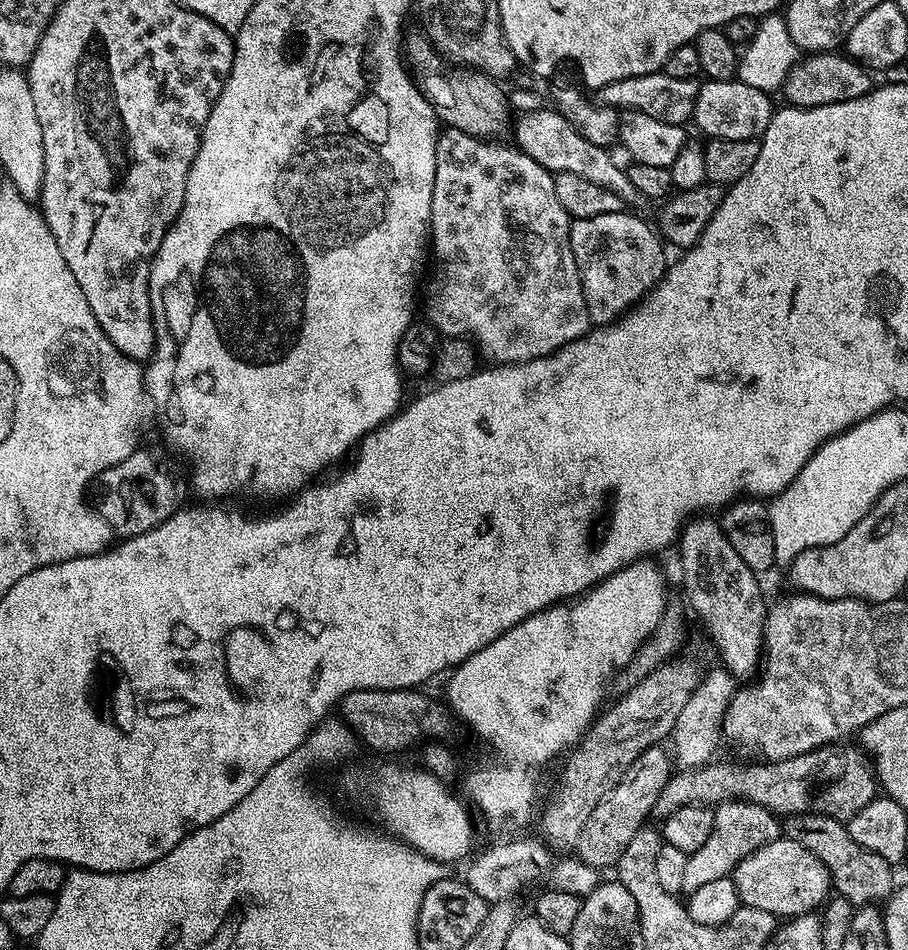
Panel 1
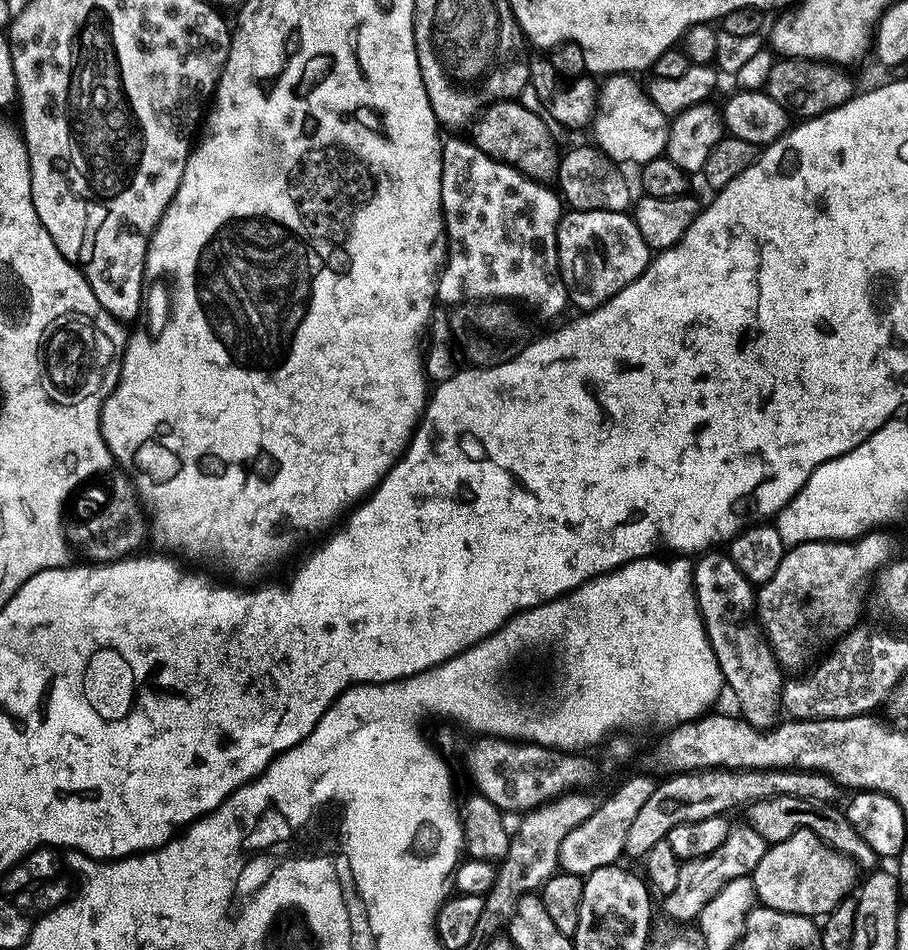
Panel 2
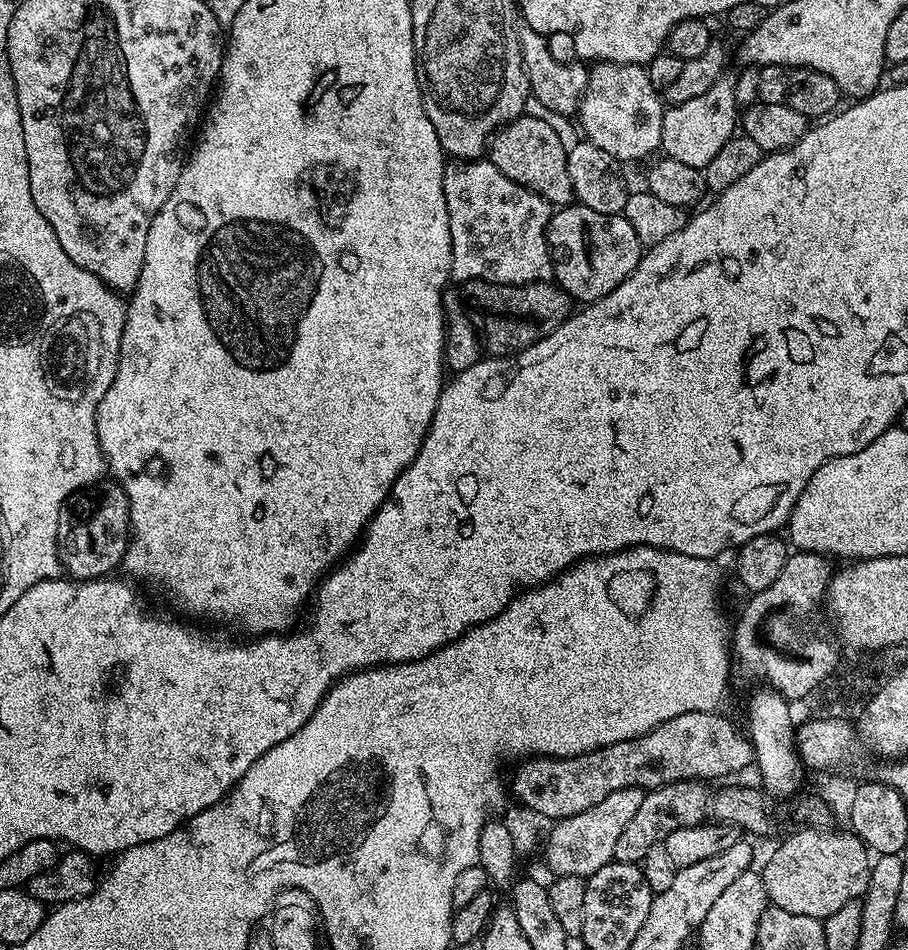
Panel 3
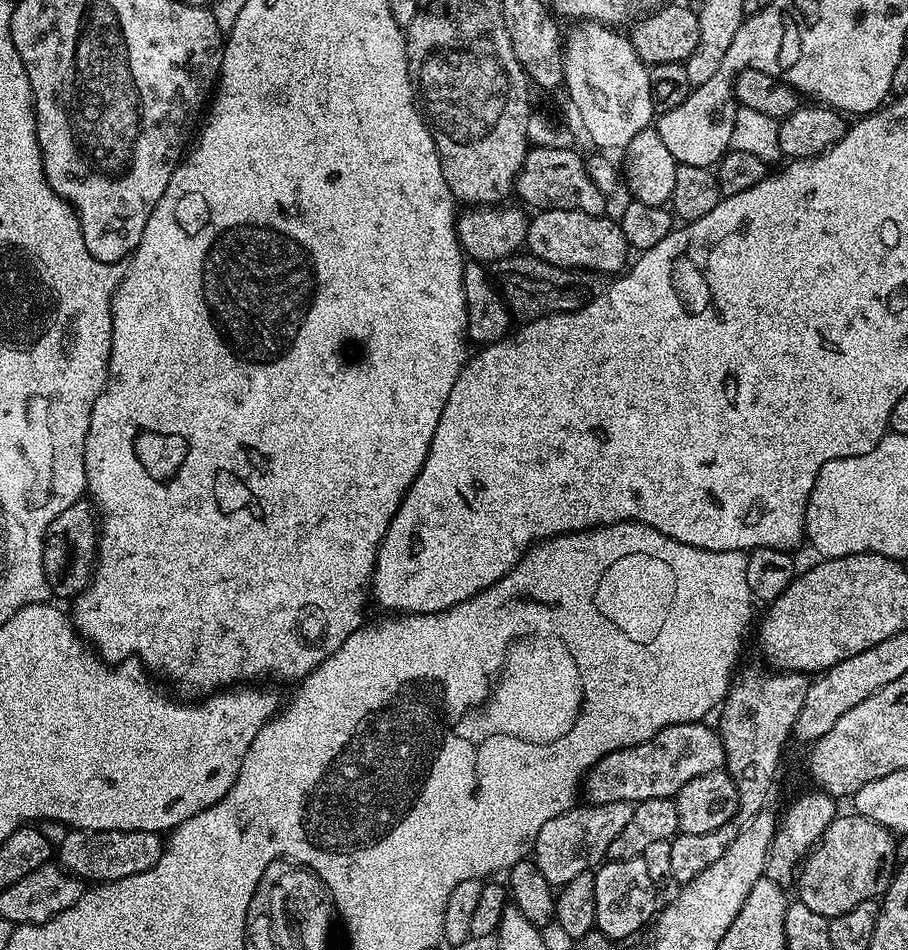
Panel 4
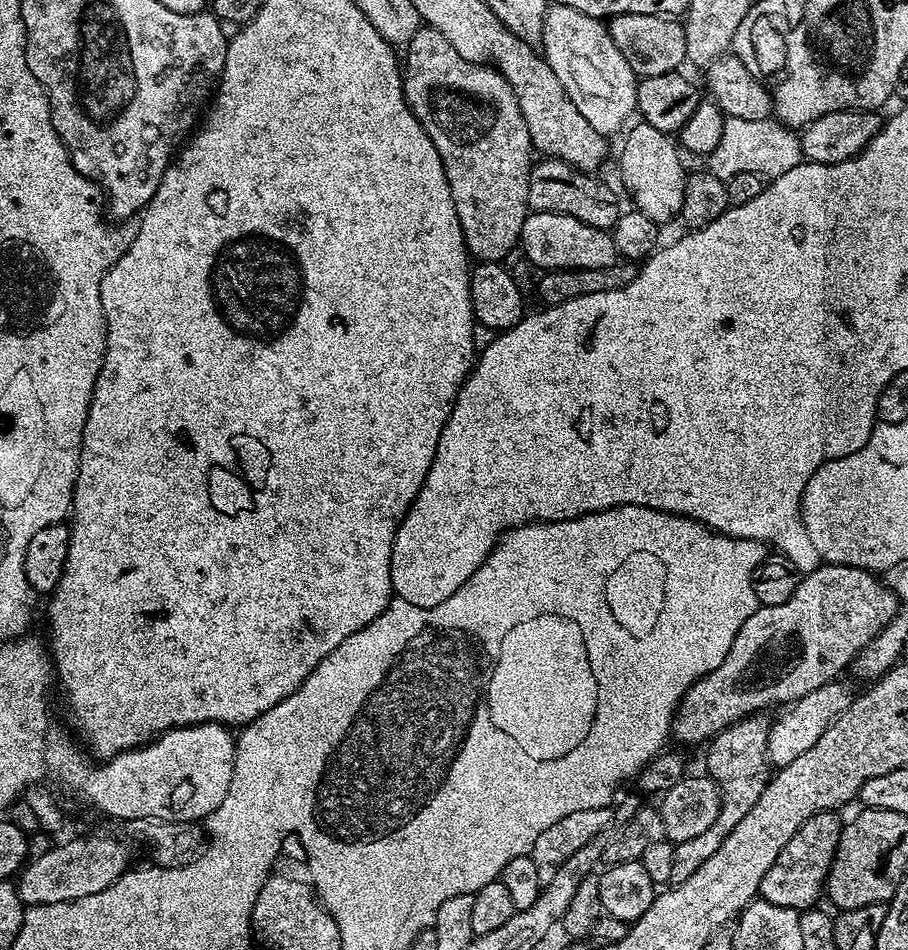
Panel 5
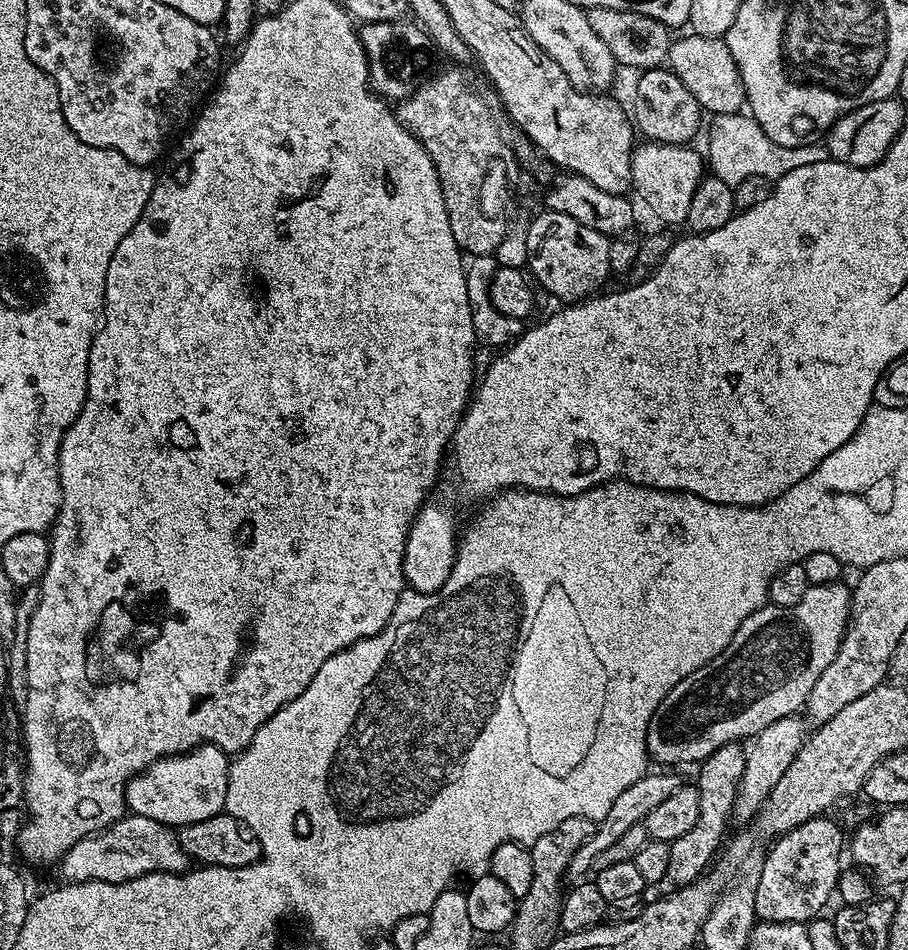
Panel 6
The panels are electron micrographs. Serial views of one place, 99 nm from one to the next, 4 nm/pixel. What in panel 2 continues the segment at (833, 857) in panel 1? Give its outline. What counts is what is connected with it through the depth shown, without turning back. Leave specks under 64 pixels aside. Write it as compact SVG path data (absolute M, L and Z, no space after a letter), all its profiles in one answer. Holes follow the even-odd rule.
M775 796L770 800L759 800L758 803L751 805L750 812L752 812L752 817L750 817L752 826L756 827L769 845L790 838L790 834L798 830L810 830L824 844L829 844L836 852L847 856L857 869L872 870L877 867L876 852L870 850L866 842L862 842L858 830L850 826L847 815L841 809L839 812L832 804L819 804L817 800L807 800L797 796Z

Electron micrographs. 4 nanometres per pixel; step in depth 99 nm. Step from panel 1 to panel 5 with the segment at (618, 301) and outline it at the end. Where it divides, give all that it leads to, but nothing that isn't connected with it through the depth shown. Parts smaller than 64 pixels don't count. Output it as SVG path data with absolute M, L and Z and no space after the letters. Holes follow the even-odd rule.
M529 211L522 226L519 247L524 248L529 262L537 264L537 269L540 270L585 268L587 272L595 272L617 263L618 260L611 231L586 226L586 222L578 222L578 218L570 218L557 212Z

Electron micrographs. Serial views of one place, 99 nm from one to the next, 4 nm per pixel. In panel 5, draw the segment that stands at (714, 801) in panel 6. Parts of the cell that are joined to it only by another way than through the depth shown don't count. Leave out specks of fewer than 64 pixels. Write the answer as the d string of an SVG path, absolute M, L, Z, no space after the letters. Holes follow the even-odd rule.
M764 714L747 716L722 730L707 741L708 753L704 756L707 775L720 787L720 809L714 822L702 834L689 838L674 847L674 866L670 873L672 884L681 884L702 867L702 862L710 859L710 854L722 846L726 834L742 822L742 817L750 811L750 806L762 798L770 779L768 762L768 735L772 729L772 720Z

